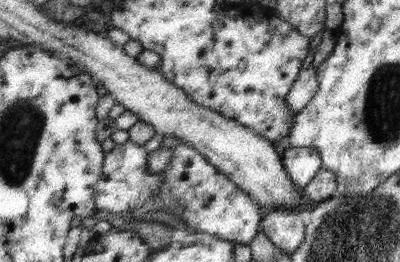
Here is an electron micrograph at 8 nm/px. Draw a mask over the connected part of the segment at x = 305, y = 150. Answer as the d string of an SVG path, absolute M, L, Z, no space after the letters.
M313 147L286 148L282 154L282 159L292 182L303 190L323 168L320 154Z

